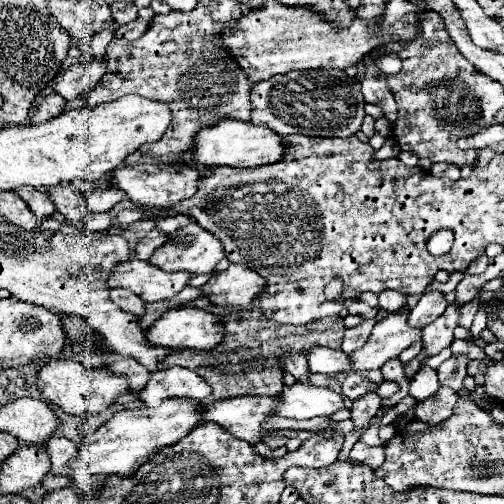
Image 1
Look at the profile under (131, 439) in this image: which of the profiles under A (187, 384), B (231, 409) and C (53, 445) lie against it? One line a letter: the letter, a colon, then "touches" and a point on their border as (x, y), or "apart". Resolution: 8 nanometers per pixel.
A: touches (174, 398)
B: touches (202, 412)
C: touches (71, 460)

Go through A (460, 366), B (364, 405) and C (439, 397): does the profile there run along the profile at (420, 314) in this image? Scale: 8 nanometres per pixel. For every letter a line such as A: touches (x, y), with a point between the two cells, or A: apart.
A: apart
B: apart
C: apart

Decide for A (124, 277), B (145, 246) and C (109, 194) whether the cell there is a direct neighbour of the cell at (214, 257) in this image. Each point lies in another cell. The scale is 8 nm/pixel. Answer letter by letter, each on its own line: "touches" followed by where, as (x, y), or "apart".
A: touches (168, 271)
B: touches (156, 249)
C: apart

